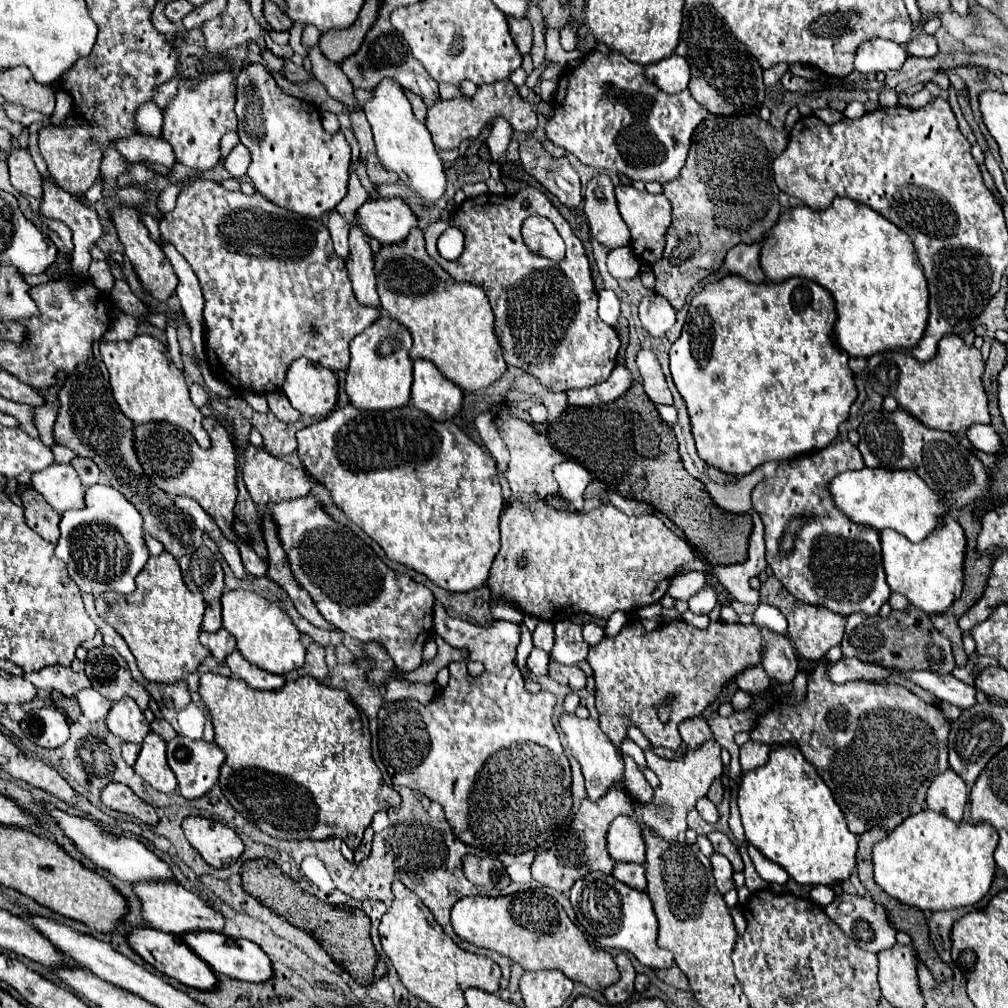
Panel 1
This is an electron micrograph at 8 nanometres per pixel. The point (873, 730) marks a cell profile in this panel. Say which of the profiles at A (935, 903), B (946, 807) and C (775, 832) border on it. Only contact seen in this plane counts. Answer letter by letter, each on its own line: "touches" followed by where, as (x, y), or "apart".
A: touches (905, 819)
B: touches (931, 783)
C: touches (824, 783)

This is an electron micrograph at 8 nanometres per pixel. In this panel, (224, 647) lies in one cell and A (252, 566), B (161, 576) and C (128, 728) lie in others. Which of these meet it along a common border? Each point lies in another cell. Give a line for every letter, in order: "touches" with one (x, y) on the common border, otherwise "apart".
A: apart
B: touches (202, 644)
C: apart

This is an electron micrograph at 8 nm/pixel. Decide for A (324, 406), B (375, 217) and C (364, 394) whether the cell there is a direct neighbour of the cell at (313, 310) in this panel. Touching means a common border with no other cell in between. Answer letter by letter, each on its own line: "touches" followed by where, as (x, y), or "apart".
A: touches (311, 362)
B: apart
C: touches (357, 335)

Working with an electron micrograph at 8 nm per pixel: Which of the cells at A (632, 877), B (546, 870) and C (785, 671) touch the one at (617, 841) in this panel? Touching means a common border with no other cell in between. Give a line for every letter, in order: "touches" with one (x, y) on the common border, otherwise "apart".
A: touches (629, 862)
B: touches (607, 833)
C: apart

